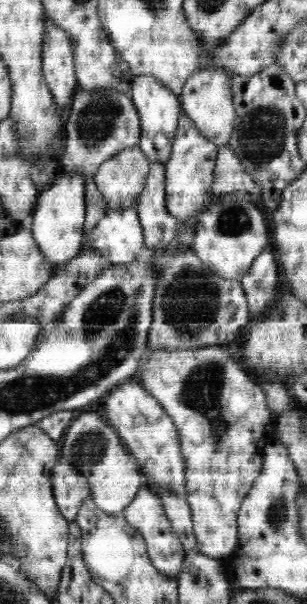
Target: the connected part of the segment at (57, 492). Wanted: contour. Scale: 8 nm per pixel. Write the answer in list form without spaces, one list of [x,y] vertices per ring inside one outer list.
[[[59,457],[52,469],[52,488],[60,514],[74,522],[84,499],[91,496],[88,479],[64,457]]]

